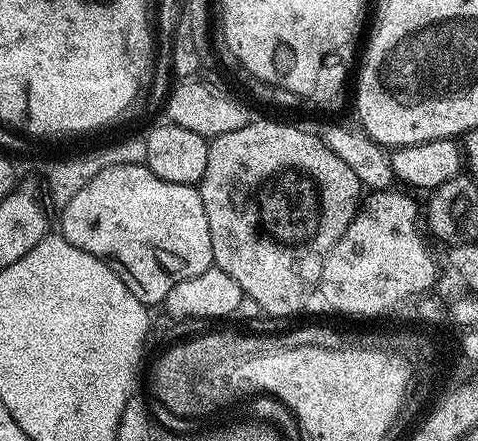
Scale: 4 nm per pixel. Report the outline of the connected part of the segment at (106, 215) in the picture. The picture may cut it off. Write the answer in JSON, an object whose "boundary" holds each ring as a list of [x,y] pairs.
{"boundary":[[[128,164],[89,181],[68,206],[65,224],[60,228],[62,238],[76,245],[76,249],[84,249],[84,253],[92,253],[92,257],[107,263],[116,277],[120,277],[120,281],[124,281],[130,292],[144,304],[165,304],[168,293],[172,293],[172,285],[214,266],[208,213],[204,213],[202,193],[197,186],[164,181],[143,164]]]}

